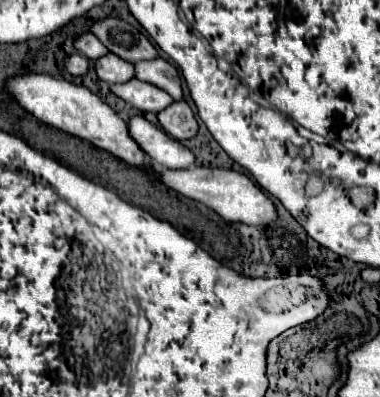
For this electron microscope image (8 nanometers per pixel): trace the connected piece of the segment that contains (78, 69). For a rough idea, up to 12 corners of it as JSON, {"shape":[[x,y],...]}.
{"shape":[[73,54],[65,60],[73,76],[87,74],[87,58]]}

